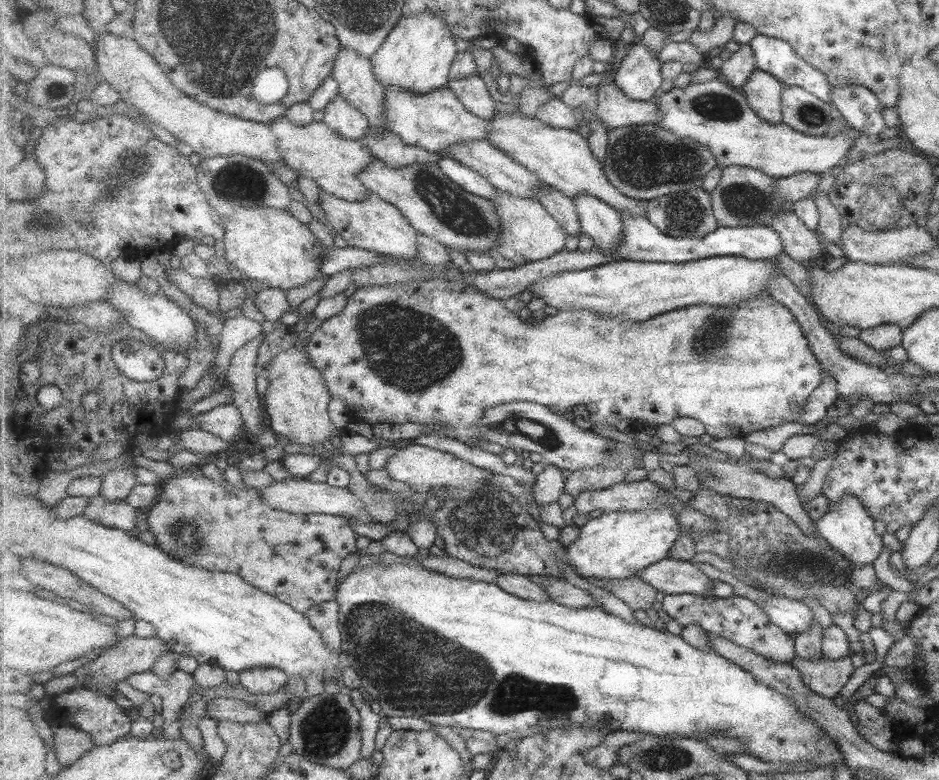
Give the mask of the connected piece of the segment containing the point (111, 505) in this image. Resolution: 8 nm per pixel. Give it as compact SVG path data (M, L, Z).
M101 496L89 501L90 507L83 514L89 520L100 522L108 527L127 530L127 532L137 528L140 510L126 501L109 502Z

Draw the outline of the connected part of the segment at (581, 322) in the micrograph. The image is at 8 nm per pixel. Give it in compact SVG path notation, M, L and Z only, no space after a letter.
M424 280L401 286L363 286L358 287L349 297L347 306L341 314L322 321L316 331L310 335L308 352L314 366L323 373L330 393L344 398L355 417L374 426L379 423L388 424L423 424L427 428L441 426L445 435L460 441L482 440L476 434L477 423L485 416L487 410L513 402L535 402L548 407L557 415L573 413L574 421L582 422L588 428L592 426L616 427L619 422L653 422L653 424L670 425L677 418L693 418L700 421L706 435L715 439L729 437L745 437L746 434L767 430L789 422L797 422L803 413L803 405L808 396L819 387L822 367L811 354L803 336L803 327L793 311L774 299L769 292L759 293L738 305L719 306L698 304L686 306L655 316L645 322L622 322L614 316L604 316L598 312L585 310L559 311L556 315L547 316L539 323L532 325L532 320L523 320L515 312L508 310L502 299L487 296L473 285L449 285L444 280Z

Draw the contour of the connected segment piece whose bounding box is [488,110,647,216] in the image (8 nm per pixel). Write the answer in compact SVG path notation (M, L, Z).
M520 110L514 113L497 113L490 121L488 134L491 145L499 148L530 170L547 185L562 190L574 199L577 195L595 195L614 206L621 214L631 213L643 216L647 214L645 201L623 194L606 175L606 171L591 151L588 138L583 138L577 131L552 127L538 116L528 117Z

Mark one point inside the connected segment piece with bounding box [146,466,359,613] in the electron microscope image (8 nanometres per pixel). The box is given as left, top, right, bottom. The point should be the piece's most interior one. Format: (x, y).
(297, 557)

